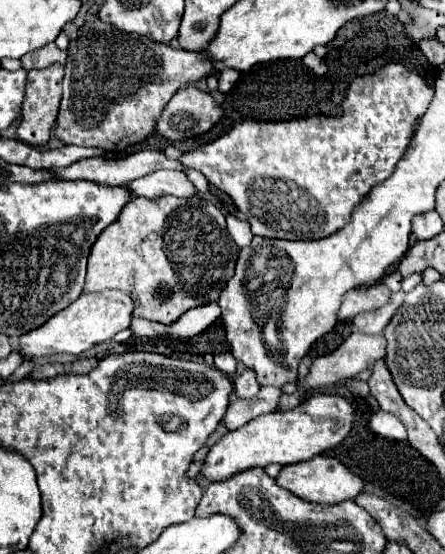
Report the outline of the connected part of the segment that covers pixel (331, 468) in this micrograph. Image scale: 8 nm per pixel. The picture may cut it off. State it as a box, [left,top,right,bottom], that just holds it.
[276,455,362,505]

